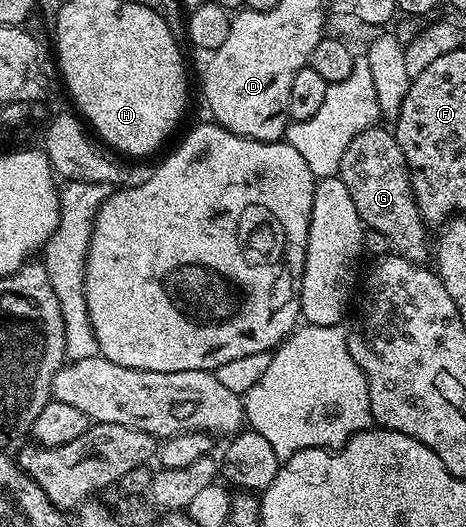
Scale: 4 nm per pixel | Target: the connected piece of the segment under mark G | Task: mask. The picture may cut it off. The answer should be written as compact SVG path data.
M377 126L358 134L350 142L350 146L346 146L346 154L342 154L342 166L338 175L342 182L346 182L350 198L354 198L354 210L358 210L365 229L385 235L395 255L424 262L430 256L429 229L412 196L412 183L402 146L398 146L395 135L386 129L388 128Z

